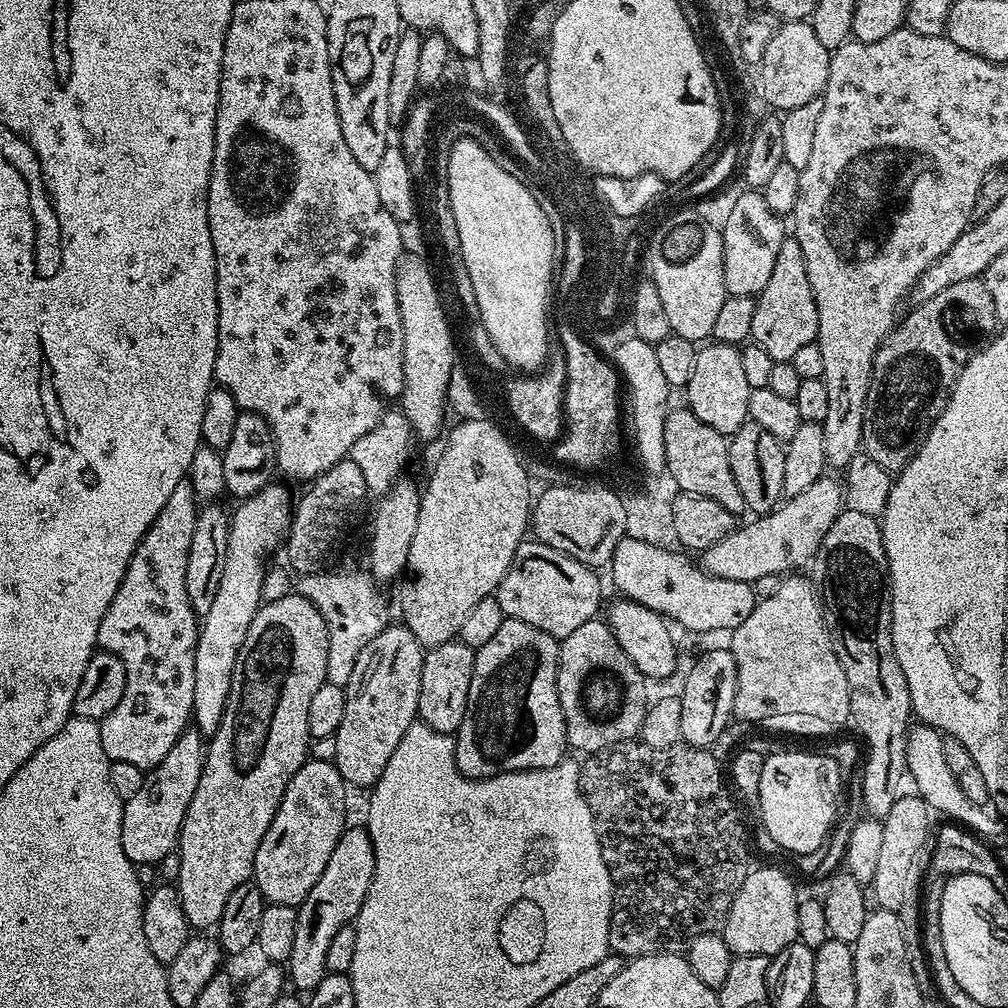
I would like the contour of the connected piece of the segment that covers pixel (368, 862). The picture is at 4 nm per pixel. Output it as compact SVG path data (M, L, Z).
M345 827L338 838L338 846L334 846L334 854L330 854L330 862L326 862L326 870L322 870L322 878L314 882L314 890L306 894L306 898L296 908L296 933L294 934L294 950L290 950L290 958L286 962L286 976L294 980L296 987L304 994L311 993L313 988L328 972L326 966L326 950L330 950L330 941L334 934L342 930L342 926L353 923L360 913L360 907L370 890L370 882L374 878L374 846L367 827Z

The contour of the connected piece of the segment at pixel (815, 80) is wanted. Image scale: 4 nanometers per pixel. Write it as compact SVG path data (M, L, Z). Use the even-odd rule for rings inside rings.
M789 20L779 27L769 35L760 58L759 95L770 107L785 113L794 110L794 106L823 97L830 70L830 49L822 46L807 20Z

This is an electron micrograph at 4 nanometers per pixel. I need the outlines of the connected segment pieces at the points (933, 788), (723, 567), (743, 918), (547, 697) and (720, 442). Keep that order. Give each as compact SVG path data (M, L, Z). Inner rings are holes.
M916 722L909 727L906 738L906 772L912 776L915 795L919 796L933 813L941 812L949 816L949 821L971 830L981 838L1000 836L1004 832L1005 821L997 818L987 807L971 804L962 794L960 777L946 766L945 755L942 752L944 736L941 732L923 722ZM996 819L996 820L995 820ZM1004 823L1004 824L1003 824Z
M825 474L802 494L785 499L783 503L752 518L749 524L741 523L722 542L714 542L702 553L702 568L711 576L724 579L738 579L739 582L752 584L766 574L783 577L793 570L809 563L820 548L826 530L834 526L834 518L842 511L844 489L841 481L835 480L832 474Z
M753 867L732 900L722 929L724 941L737 956L762 954L774 957L786 946L797 943L799 905L796 884L782 869Z
M505 618L494 638L486 646L475 649L476 661L470 678L470 694L466 702L466 714L462 726L454 734L456 741L456 765L463 776L481 780L497 776L500 772L525 772L549 768L565 759L569 751L566 734L566 718L562 714L562 702L558 702L558 662L560 641L526 622Z
M687 406L673 407L664 419L664 466L678 482L680 491L698 494L702 498L714 498L714 502L726 506L726 510L740 514L745 511L744 499L730 470L728 441L725 433L714 430L714 426L706 426L706 422L702 422L702 418L698 418L698 414L694 414Z

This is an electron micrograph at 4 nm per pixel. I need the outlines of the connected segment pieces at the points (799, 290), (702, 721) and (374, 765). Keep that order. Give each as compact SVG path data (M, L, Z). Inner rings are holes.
M785 235L782 250L774 261L770 282L756 297L754 326L751 343L762 346L770 358L792 360L802 346L813 343L818 334L818 306L814 302L814 290L810 290L810 278L806 274L806 258L802 258L802 246L798 246L795 235Z
M712 648L692 669L688 672L688 677L684 680L684 689L678 692L682 702L682 734L683 743L695 748L713 747L712 743L723 734L728 728L728 723L734 720L734 694L738 690L738 670L734 662L734 654L727 648Z
M392 622L378 633L358 654L354 672L343 687L346 710L338 725L336 769L342 774L344 784L371 789L378 782L390 754L402 742L402 734L418 720L418 690L422 690L422 662L424 645L414 638L403 623Z

